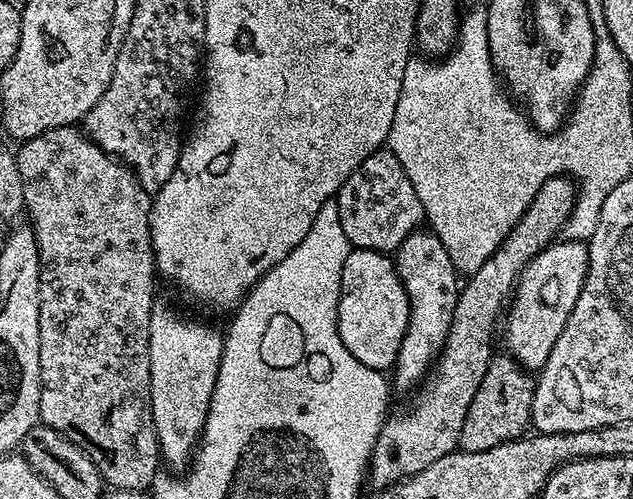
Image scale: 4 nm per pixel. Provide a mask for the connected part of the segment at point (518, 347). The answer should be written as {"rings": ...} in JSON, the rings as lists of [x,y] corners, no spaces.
{"rings":[[[567,238],[543,248],[520,271],[514,295],[506,308],[506,319],[502,324],[502,340],[504,336],[504,344],[508,347],[505,348],[507,355],[517,360],[521,368],[539,370],[550,358],[550,350],[554,350],[558,334],[566,330],[566,322],[570,318],[570,310],[574,310],[574,302],[578,302],[578,294],[582,294],[587,273],[587,243]]]}

